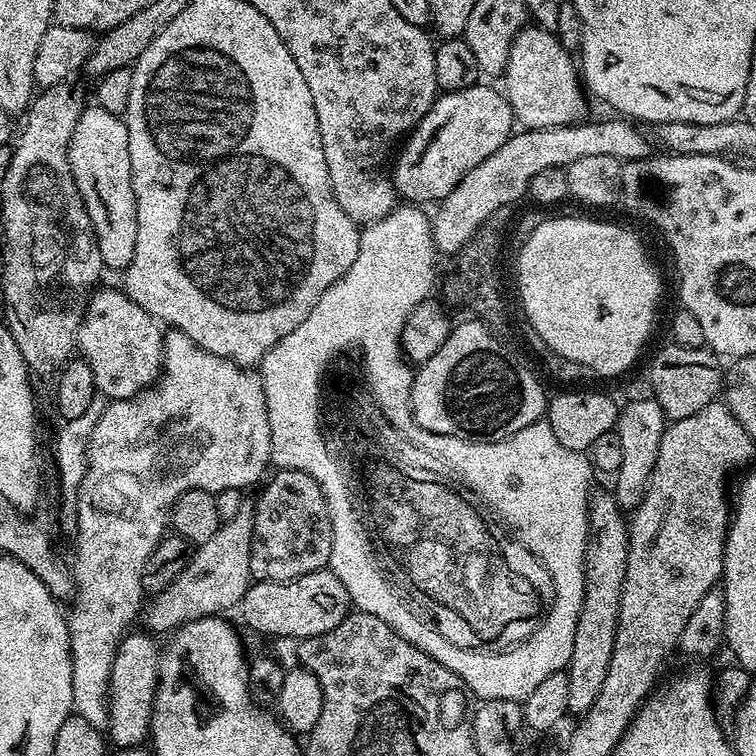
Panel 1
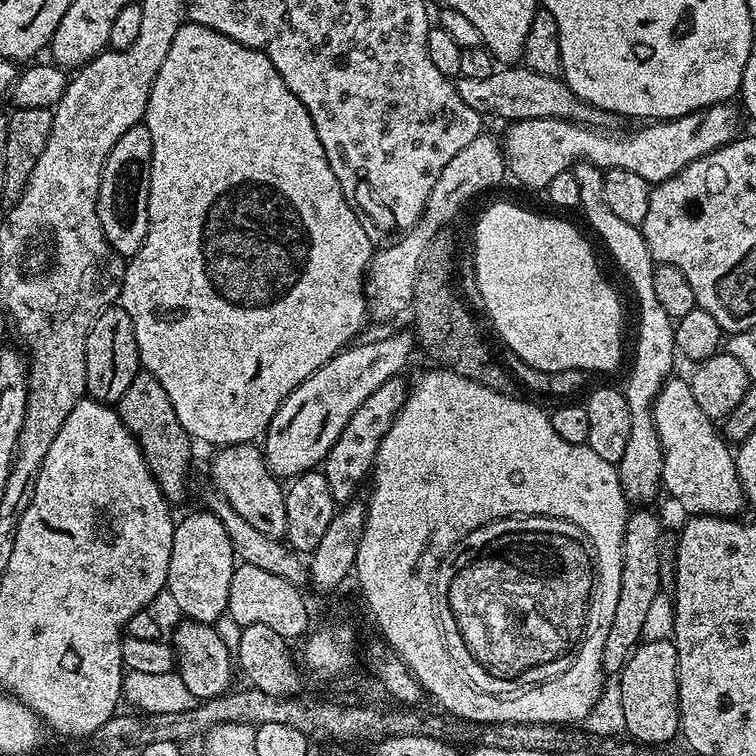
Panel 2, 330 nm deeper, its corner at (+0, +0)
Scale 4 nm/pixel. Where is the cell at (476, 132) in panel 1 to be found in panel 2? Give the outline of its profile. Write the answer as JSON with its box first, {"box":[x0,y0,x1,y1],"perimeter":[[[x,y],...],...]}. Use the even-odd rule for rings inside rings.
{"box":[506,102,742,190],"perimeter":[[[725,102],[723,104],[711,104],[710,107],[704,108],[701,112],[691,112],[690,114],[686,114],[685,116],[680,116],[676,120],[670,120],[667,122],[652,122],[647,126],[640,126],[644,128],[640,128],[637,132],[632,134],[620,134],[617,137],[610,136],[611,133],[597,130],[594,128],[588,127],[587,124],[574,124],[571,120],[555,120],[554,118],[534,118],[533,120],[518,120],[507,125],[508,128],[508,144],[506,140],[506,168],[509,173],[512,172],[517,176],[518,179],[521,180],[522,183],[525,184],[528,188],[540,188],[540,190],[547,189],[548,183],[555,178],[558,174],[562,174],[563,172],[569,171],[573,167],[573,164],[579,160],[584,161],[586,163],[593,164],[594,166],[601,168],[603,170],[607,170],[609,168],[617,168],[618,170],[630,170],[634,174],[638,174],[638,178],[642,178],[643,180],[648,181],[649,185],[655,186],[661,184],[666,178],[670,178],[674,174],[678,174],[681,170],[683,170],[686,166],[690,166],[690,162],[694,162],[713,152],[714,150],[718,150],[722,146],[726,146],[730,143],[730,141],[737,139],[741,135],[742,129],[740,129],[740,116],[742,120],[742,112],[739,107],[735,108],[735,103]]]}

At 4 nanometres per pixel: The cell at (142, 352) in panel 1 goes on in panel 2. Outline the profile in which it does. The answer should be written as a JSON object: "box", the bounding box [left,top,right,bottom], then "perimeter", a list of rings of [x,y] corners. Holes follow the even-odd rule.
{"box":[212,443,287,541],"perimeter":[[[255,443],[229,444],[221,447],[220,452],[212,460],[212,480],[216,483],[219,495],[254,530],[259,530],[261,534],[266,534],[266,538],[274,538],[283,541],[287,534],[286,502],[284,501],[285,489],[280,484],[281,481],[273,476],[268,468],[268,463],[264,461],[264,453]]]}

